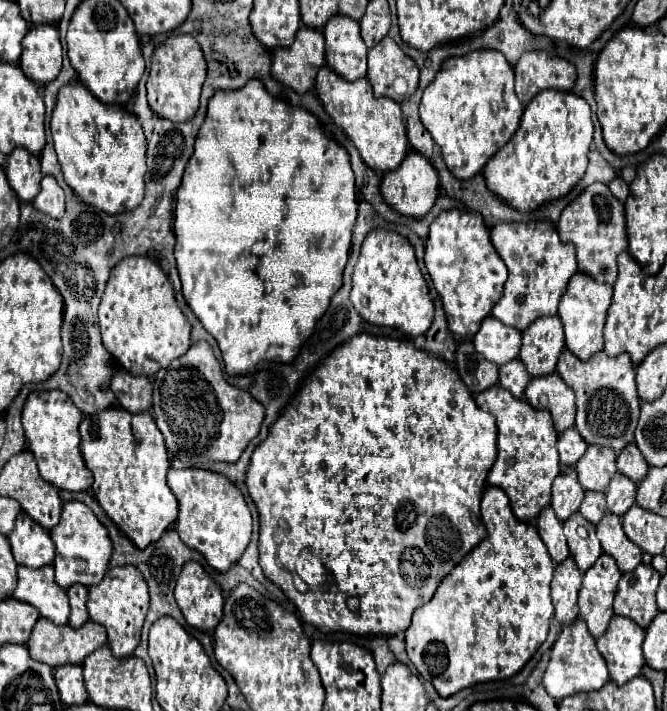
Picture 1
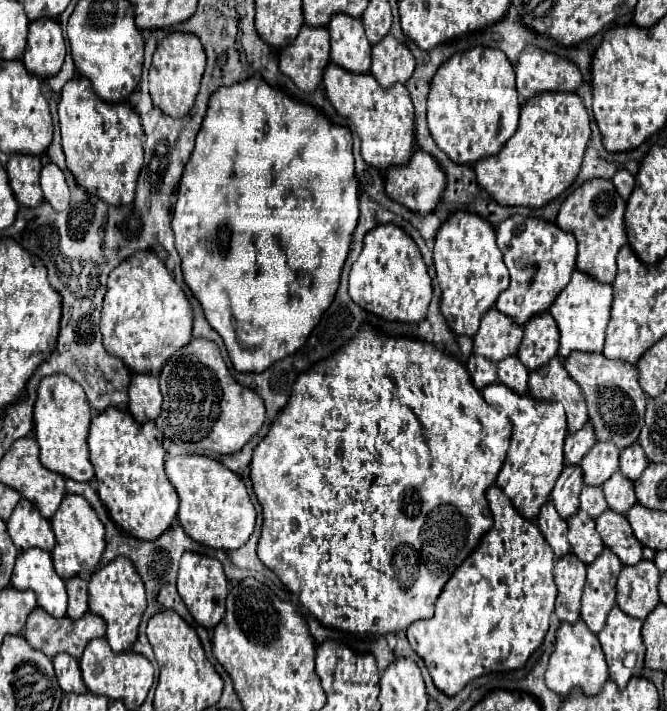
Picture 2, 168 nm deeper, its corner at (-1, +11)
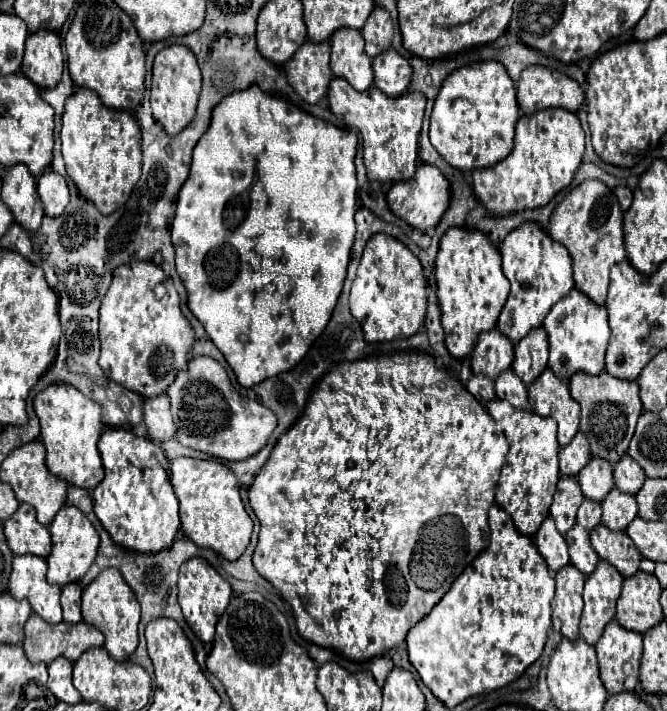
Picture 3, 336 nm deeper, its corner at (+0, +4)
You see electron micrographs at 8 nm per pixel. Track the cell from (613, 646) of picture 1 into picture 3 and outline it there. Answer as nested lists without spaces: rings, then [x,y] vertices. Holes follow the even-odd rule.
[[[611,620],[595,644],[601,682],[609,694],[631,692],[639,682],[639,664],[643,652],[643,636],[621,628]]]

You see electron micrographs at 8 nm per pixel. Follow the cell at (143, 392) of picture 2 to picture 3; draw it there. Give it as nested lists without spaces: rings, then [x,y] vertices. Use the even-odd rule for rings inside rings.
[[[167,396],[145,398],[145,424],[153,442],[165,442],[175,436],[175,422],[171,418],[171,402]]]

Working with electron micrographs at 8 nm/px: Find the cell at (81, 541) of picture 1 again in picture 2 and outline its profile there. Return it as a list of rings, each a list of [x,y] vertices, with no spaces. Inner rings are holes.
[[[66,495],[58,513],[50,519],[52,531],[56,533],[56,547],[52,551],[54,569],[62,579],[70,579],[74,575],[92,573],[94,567],[100,563],[100,557],[106,547],[106,529],[98,519],[96,511],[90,503],[80,495]]]

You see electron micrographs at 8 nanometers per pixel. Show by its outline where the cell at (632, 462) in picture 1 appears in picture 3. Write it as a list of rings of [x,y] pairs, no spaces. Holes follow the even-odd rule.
[[[625,454],[621,460],[615,462],[613,478],[615,478],[617,490],[621,490],[625,494],[637,494],[645,482],[645,472],[629,454]]]

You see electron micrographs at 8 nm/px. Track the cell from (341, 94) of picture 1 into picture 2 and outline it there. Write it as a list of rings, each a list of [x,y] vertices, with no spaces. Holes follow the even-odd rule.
[[[328,63],[324,69],[324,89],[338,115],[350,119],[356,127],[362,143],[362,159],[368,165],[382,169],[410,161],[410,153],[416,149],[414,105],[404,85],[380,87],[370,73],[350,73],[336,63]]]

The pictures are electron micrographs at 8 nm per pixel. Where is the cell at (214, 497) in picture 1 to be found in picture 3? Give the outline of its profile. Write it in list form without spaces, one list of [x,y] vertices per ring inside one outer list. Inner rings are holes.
[[[177,458],[169,464],[169,478],[179,498],[181,530],[201,548],[211,548],[227,560],[237,560],[249,546],[253,520],[239,496],[239,480],[219,460]]]

